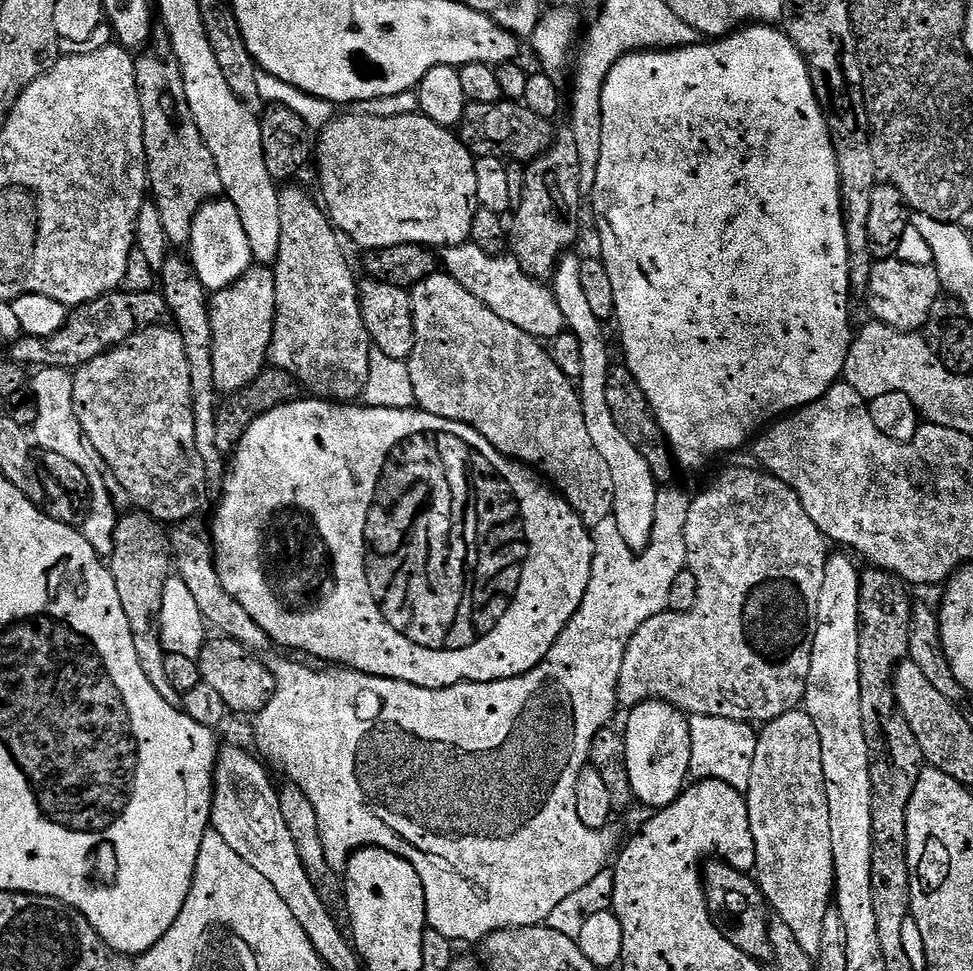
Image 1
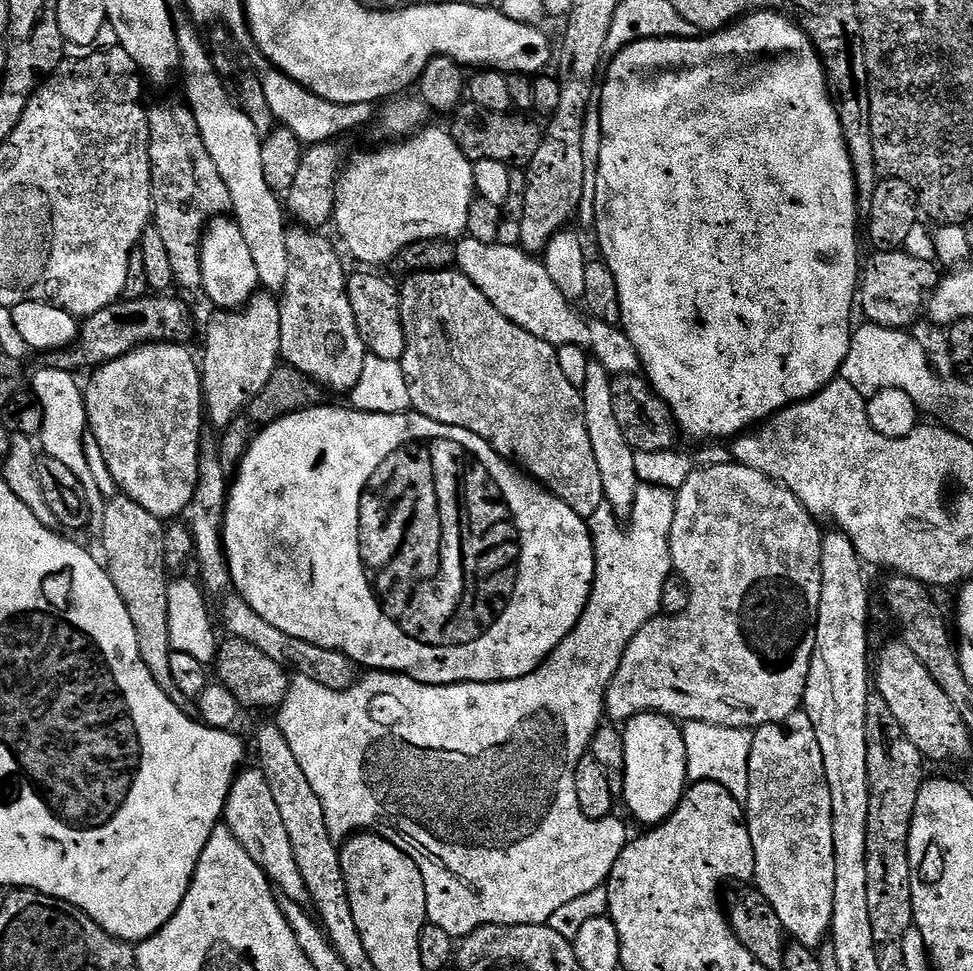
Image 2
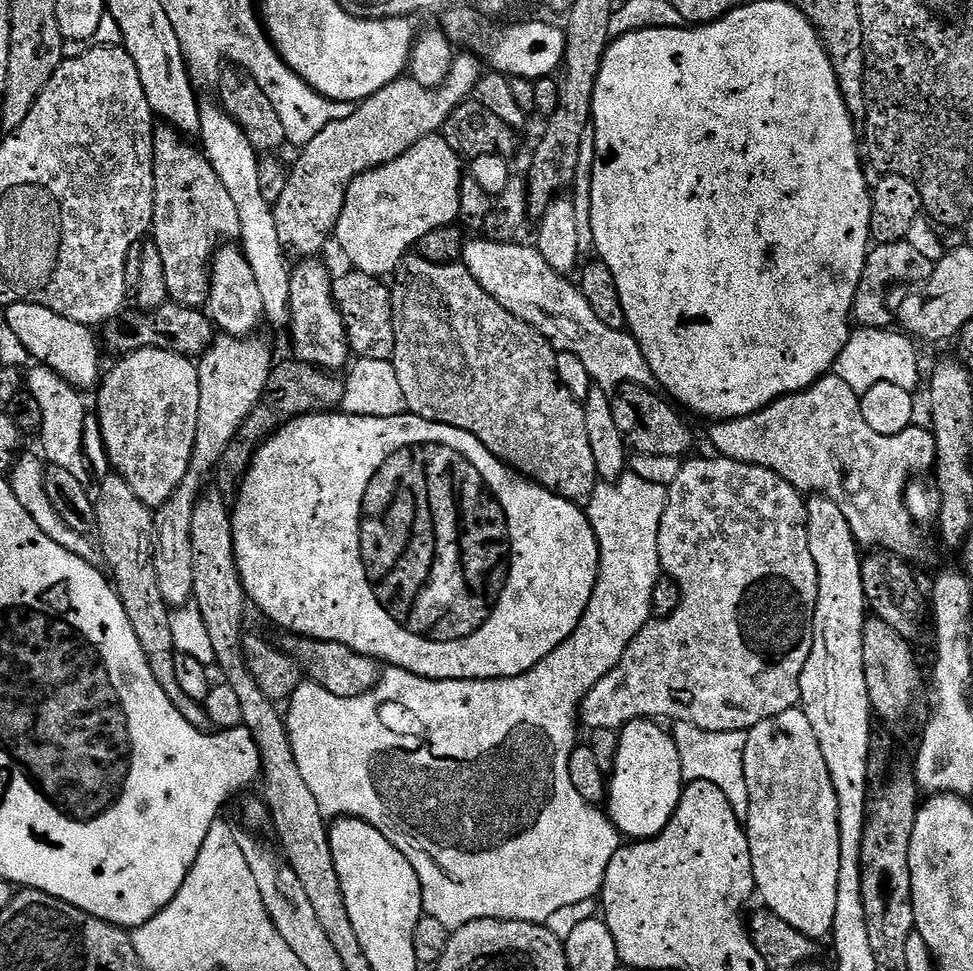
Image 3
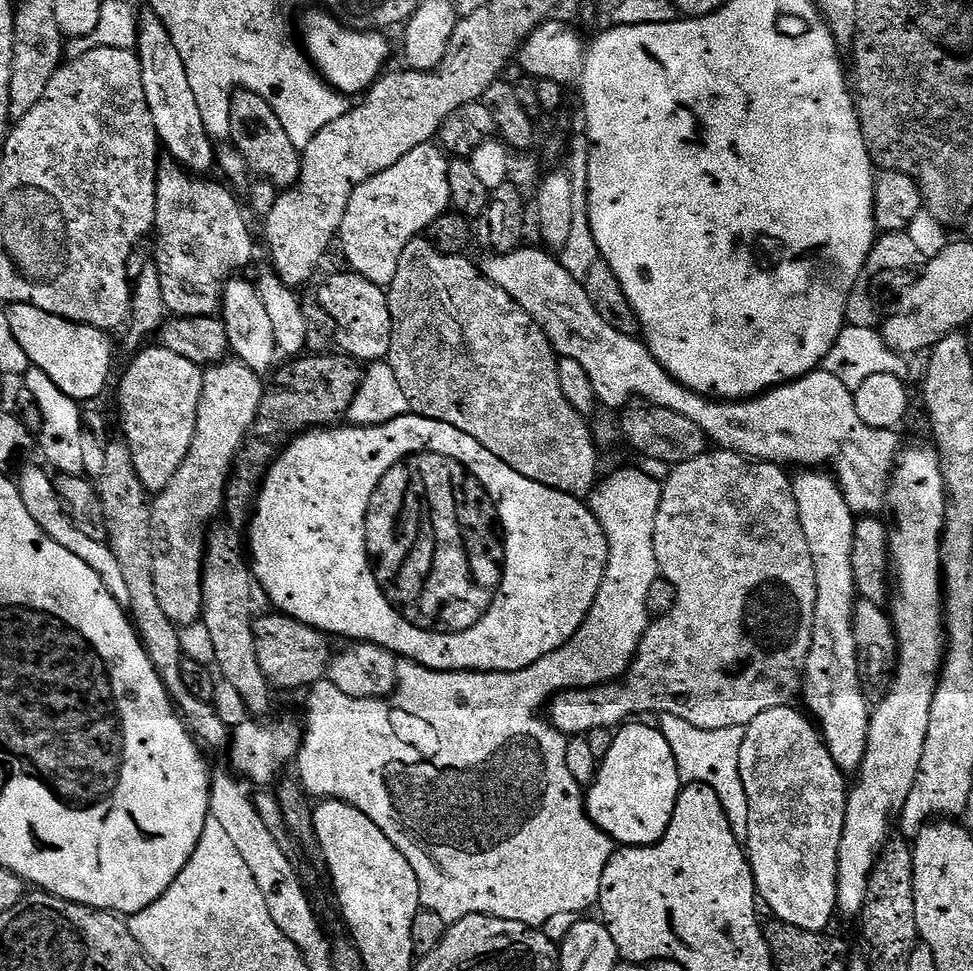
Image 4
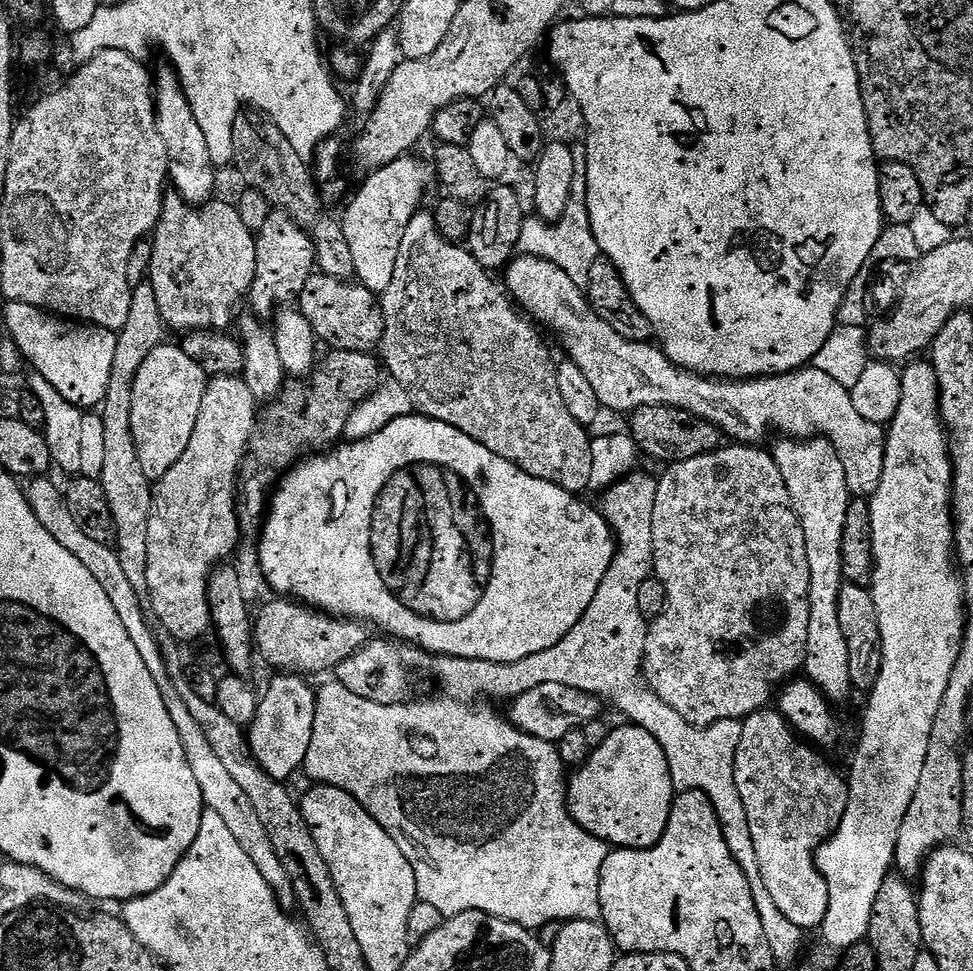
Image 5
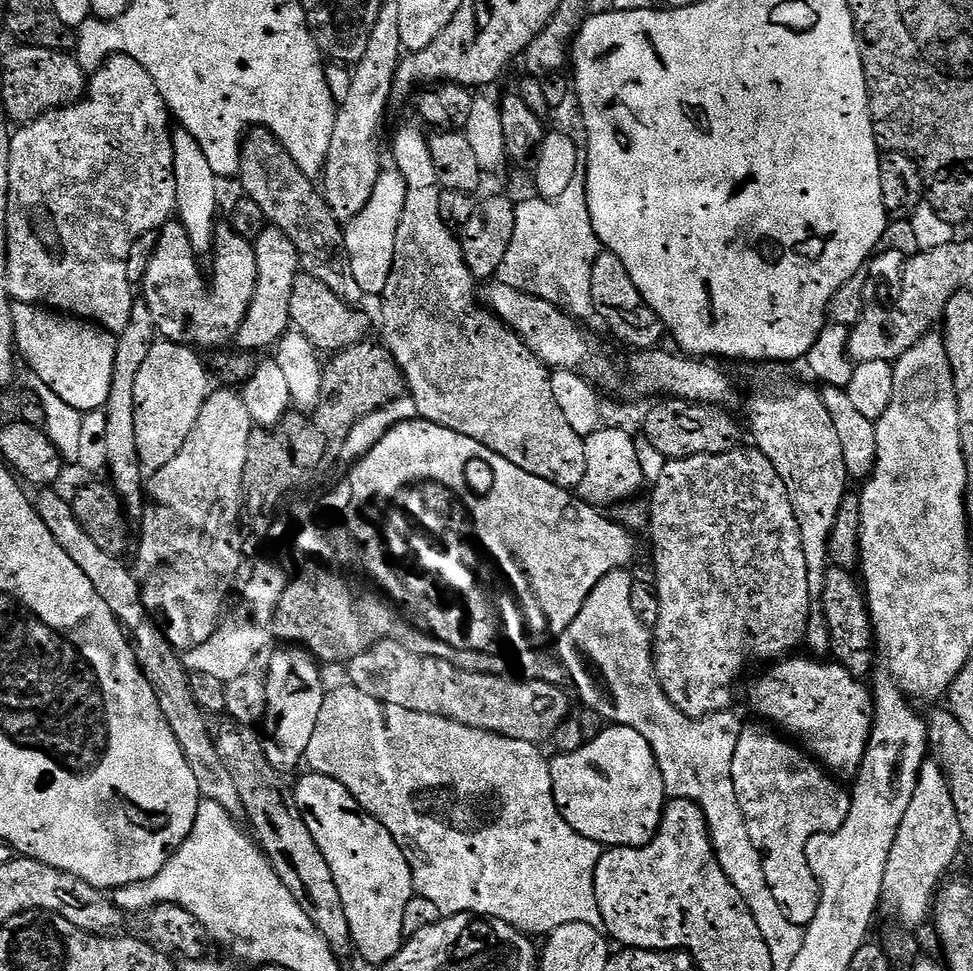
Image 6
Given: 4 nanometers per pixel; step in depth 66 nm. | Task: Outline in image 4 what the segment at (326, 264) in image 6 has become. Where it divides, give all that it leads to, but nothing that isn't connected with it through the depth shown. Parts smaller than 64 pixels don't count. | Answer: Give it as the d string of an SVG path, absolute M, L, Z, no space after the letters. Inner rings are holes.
M247 90L233 92L230 126L231 143L259 179L270 181L277 190L287 190L296 183L296 179L300 177L301 149L296 148L294 142L290 142L290 134L286 134L278 114L274 114L274 106L270 106L266 98Z

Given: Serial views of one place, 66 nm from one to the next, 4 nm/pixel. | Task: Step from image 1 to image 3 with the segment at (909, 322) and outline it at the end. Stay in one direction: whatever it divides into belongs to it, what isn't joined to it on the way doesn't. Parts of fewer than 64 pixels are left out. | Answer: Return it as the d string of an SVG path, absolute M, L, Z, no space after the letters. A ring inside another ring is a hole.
M899 240L898 242L890 242L889 244L876 244L869 251L866 258L866 266L862 270L862 278L858 282L858 290L854 298L854 306L852 307L851 319L862 328L888 328L893 323L894 312L888 309L888 288L892 288L895 284L912 284L908 286L919 286L925 280L930 278L934 263L921 255L921 252L914 250L914 247L908 244L907 240Z

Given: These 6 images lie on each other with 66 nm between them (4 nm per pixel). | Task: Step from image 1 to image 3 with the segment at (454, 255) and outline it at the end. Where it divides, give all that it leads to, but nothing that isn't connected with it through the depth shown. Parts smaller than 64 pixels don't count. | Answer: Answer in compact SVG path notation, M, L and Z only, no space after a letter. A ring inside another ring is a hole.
M487 238L479 239L465 243L462 257L464 267L474 274L478 286L510 310L514 318L522 318L522 322L534 326L557 352L574 354L574 358L580 359L595 387L615 390L624 384L653 383L650 366L632 333L605 326L594 310L590 310L590 302L586 302L579 287L573 281L571 284L565 273L556 272L537 248L529 245L527 248L521 242L499 244Z

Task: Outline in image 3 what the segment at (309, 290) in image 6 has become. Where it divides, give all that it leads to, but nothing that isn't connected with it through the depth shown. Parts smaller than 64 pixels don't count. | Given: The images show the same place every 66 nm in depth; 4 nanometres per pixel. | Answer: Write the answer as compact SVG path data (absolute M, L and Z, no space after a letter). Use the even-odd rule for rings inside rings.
M347 271L333 279L332 297L344 315L349 349L361 360L391 360L394 354L394 322L389 285L365 272Z

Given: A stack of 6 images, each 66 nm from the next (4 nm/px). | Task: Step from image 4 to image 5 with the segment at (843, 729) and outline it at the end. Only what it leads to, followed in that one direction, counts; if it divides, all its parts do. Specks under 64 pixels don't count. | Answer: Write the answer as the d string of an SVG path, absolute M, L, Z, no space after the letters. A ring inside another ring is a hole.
M791 438L777 439L777 444L770 448L774 462L778 466L778 470L782 470L782 479L786 481L786 490L790 490L790 498L792 499L792 508L798 514L798 522L802 526L802 538L806 538L806 562L810 562L810 635L806 638L806 658L804 659L803 675L811 680L829 701L844 700L848 696L848 691L852 688L852 672L854 673L854 662L848 653L846 646L846 636L842 634L842 625L838 622L838 594L844 587L846 581L842 574L842 530L846 530L846 514L848 513L848 505L850 503L850 493L848 491L848 483L846 482L846 466L842 466L842 458L838 454L838 450L828 440L823 438L813 438L810 440L794 440Z

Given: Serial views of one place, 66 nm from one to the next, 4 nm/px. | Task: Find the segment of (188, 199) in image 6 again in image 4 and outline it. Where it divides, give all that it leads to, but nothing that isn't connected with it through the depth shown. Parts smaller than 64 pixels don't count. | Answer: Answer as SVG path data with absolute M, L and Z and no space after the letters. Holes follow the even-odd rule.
M148 10L145 11L145 16L142 15L138 20L138 27L136 30L136 46L135 54L136 57L140 60L140 69L142 70L142 90L146 90L146 106L150 106L150 118L154 118L154 126L156 127L156 139L160 141L163 151L167 153L171 159L175 160L176 163L181 164L182 167L188 169L189 172L193 174L208 174L211 168L214 168L214 165L218 160L218 152L214 147L212 149L212 144L214 144L213 137L208 135L206 130L206 122L202 122L202 110L198 110L198 102L194 98L194 89L190 86L190 78L186 78L186 65L182 62L182 54L178 54L178 46L174 46L174 42L170 38L170 34L166 30L166 26L159 20L155 12Z

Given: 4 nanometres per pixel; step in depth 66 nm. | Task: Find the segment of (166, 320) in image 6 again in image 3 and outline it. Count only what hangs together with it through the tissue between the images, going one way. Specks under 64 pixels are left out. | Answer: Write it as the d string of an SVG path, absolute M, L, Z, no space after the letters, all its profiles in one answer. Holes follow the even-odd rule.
M160 126L153 131L154 138L154 214L150 236L162 254L162 266L166 270L166 290L168 299L184 307L203 309L208 303L212 285L212 257L225 242L239 237L240 223L234 198L226 194L222 178L214 174L208 157L199 147L187 144L185 137L171 126Z

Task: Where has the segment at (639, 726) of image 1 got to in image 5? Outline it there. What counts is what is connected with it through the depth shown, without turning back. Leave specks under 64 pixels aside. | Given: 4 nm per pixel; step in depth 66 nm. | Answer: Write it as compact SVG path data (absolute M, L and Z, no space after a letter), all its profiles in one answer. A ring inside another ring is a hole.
M613 727L606 742L591 749L588 759L573 771L576 773L573 774L572 781L566 784L568 812L580 829L606 841L610 846L652 848L662 838L672 813L674 799L672 775L658 738L654 738L654 734L650 734L645 728L627 727Z

